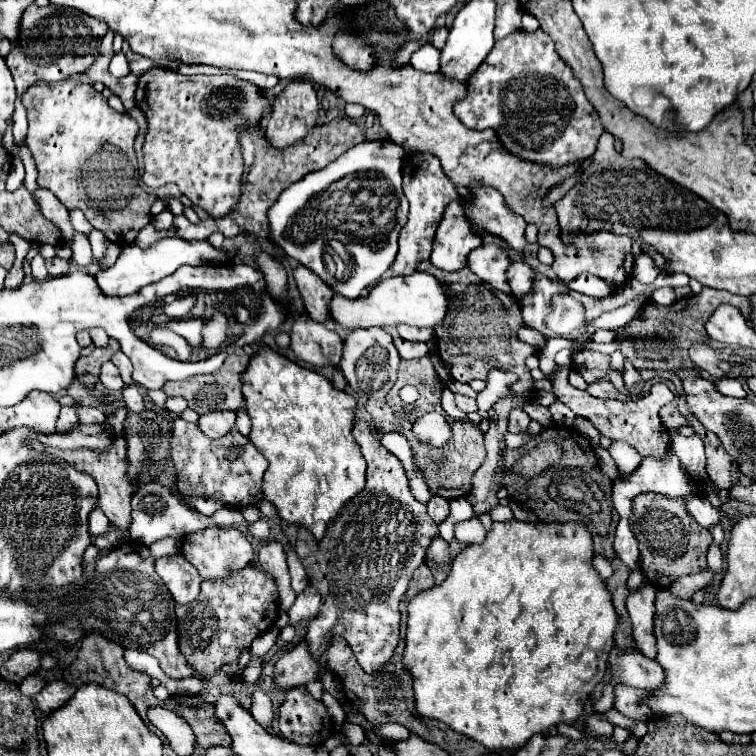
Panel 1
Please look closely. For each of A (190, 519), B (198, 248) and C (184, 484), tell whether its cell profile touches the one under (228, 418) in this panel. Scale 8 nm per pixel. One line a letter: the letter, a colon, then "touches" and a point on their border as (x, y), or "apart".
A: apart
B: apart
C: touches (212, 437)

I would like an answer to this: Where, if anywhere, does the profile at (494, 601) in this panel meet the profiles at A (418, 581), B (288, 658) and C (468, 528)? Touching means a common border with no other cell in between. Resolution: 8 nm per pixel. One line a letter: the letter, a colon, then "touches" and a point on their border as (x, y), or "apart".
A: touches (422, 591)
B: apart
C: touches (478, 543)

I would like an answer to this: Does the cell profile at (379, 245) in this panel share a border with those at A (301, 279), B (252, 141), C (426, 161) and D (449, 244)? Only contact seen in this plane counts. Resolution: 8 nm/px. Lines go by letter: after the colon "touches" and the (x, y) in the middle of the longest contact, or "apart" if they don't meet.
A: touches (317, 275)
B: touches (293, 183)
C: touches (407, 214)
D: apart

